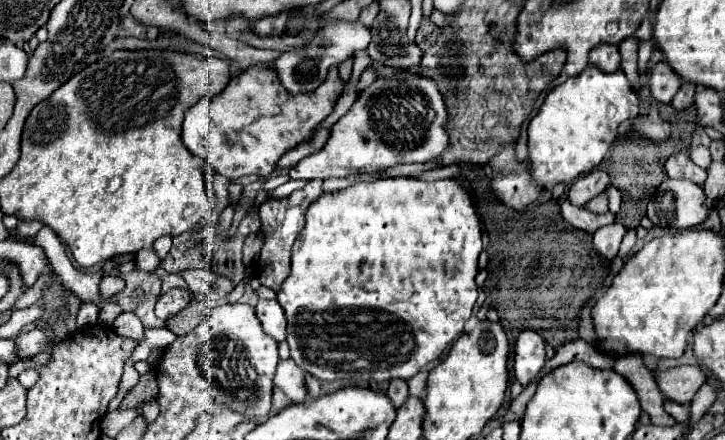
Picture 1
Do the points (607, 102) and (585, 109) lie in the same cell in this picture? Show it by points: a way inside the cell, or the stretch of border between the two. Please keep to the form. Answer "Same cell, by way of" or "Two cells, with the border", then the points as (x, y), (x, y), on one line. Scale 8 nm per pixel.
Same cell, by way of (596, 107)

